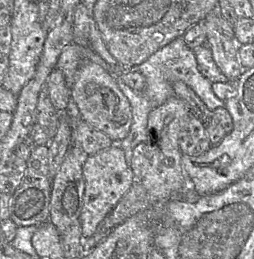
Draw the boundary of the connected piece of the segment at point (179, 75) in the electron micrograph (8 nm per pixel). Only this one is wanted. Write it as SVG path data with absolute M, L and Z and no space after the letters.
M178 37L172 42L162 47L152 54L142 64L126 66L125 70L137 71L146 79L146 86L143 90L137 91L126 85L119 75L116 76L117 84L122 93L128 99L132 111L132 124L128 135L119 143L122 148L127 163L130 165L134 148L146 140L146 129L149 113L164 104L169 98L175 95L172 83L180 80L187 84L196 95L203 101L207 109L212 112L217 108L224 107L225 101L220 100L212 90L212 83L204 77L198 69L197 61L193 50L189 49L184 42L183 37Z

